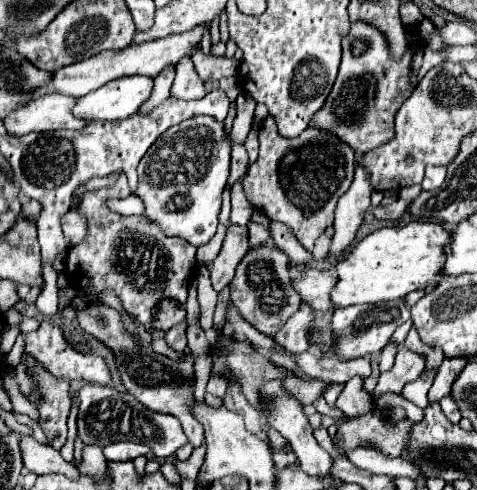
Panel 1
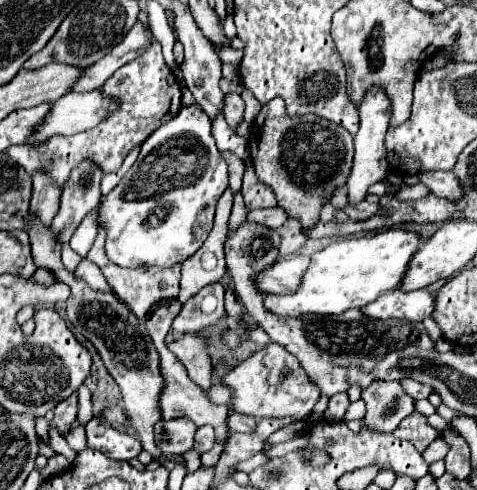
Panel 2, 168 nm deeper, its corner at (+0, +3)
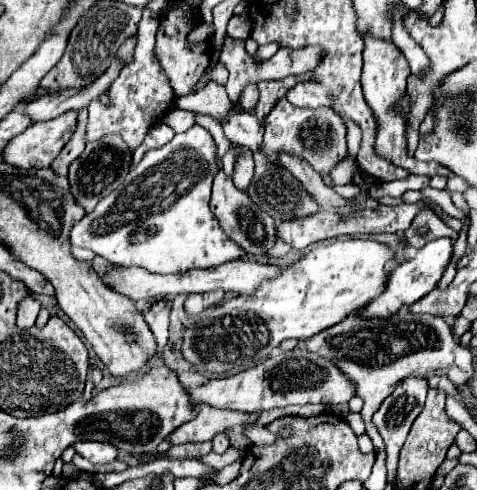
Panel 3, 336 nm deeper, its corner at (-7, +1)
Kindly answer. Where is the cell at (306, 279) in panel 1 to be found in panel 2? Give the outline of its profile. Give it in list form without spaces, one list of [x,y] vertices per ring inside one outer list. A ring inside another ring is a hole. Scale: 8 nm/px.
[[[292,257],[292,259],[280,259],[270,267],[268,271],[262,271],[256,281],[258,287],[264,287],[264,291],[278,293],[278,295],[292,295],[310,265],[310,257]]]

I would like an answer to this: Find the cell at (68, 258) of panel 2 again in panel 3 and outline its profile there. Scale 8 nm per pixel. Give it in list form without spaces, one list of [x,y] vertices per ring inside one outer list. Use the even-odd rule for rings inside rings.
[[[195,125],[185,133],[177,133],[161,149],[145,153],[141,163],[129,171],[123,185],[75,223],[71,243],[91,249],[113,265],[137,265],[155,273],[179,273],[191,267],[205,269],[243,259],[247,253],[223,233],[209,209],[215,173],[217,147],[209,131]],[[127,211],[135,217],[125,217]]]

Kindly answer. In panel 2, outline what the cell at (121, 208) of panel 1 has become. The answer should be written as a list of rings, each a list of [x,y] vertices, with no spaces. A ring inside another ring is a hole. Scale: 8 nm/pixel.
[[[98,207],[92,209],[84,221],[76,227],[72,239],[70,239],[70,247],[80,255],[80,257],[86,257],[86,253],[90,251],[94,239],[96,239],[96,231],[98,231]]]

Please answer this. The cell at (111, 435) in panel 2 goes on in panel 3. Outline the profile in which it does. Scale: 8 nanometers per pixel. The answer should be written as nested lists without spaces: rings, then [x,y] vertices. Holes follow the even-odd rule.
[[[79,441],[79,443],[75,443],[75,451],[77,451],[77,455],[81,455],[87,461],[97,463],[97,465],[115,461],[117,453],[119,453],[119,451],[115,451],[113,445],[99,443],[99,441]]]

